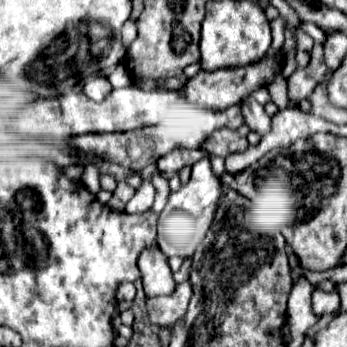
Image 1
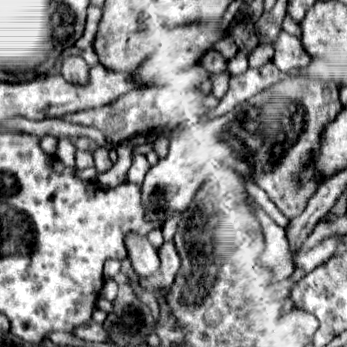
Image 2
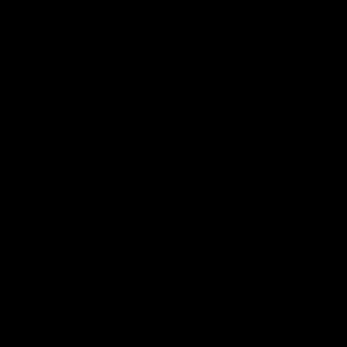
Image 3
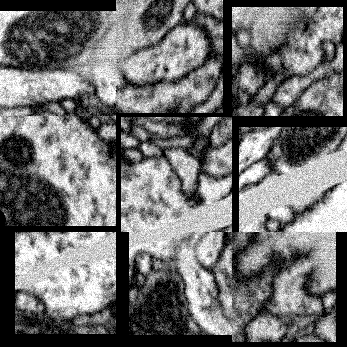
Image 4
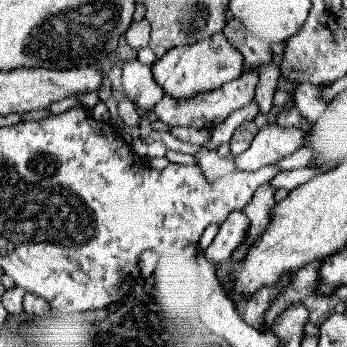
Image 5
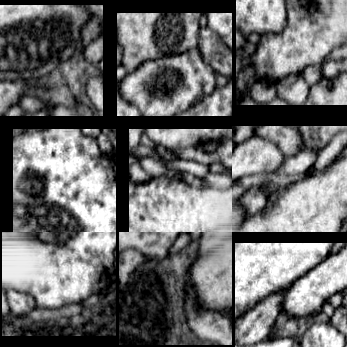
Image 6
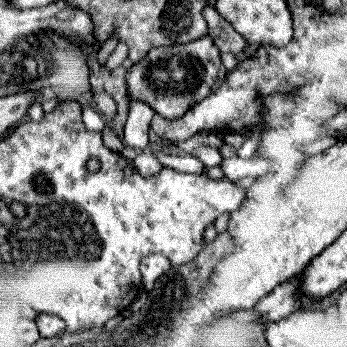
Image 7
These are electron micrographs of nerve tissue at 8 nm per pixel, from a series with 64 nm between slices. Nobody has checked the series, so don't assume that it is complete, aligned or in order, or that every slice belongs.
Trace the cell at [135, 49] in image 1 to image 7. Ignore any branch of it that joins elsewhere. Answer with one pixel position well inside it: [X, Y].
[148, 1]

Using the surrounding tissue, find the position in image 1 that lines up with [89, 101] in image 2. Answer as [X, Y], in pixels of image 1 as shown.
[116, 123]

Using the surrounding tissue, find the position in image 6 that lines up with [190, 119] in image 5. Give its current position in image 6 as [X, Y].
[177, 136]

